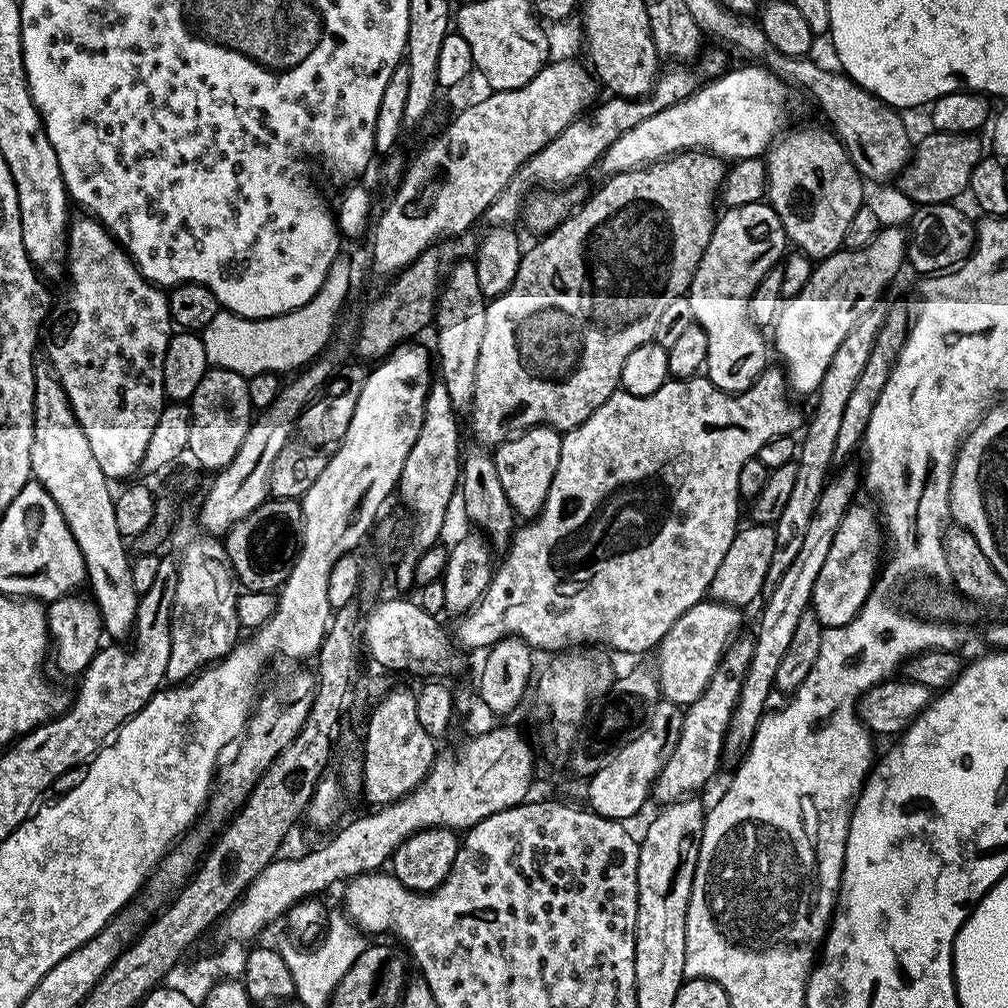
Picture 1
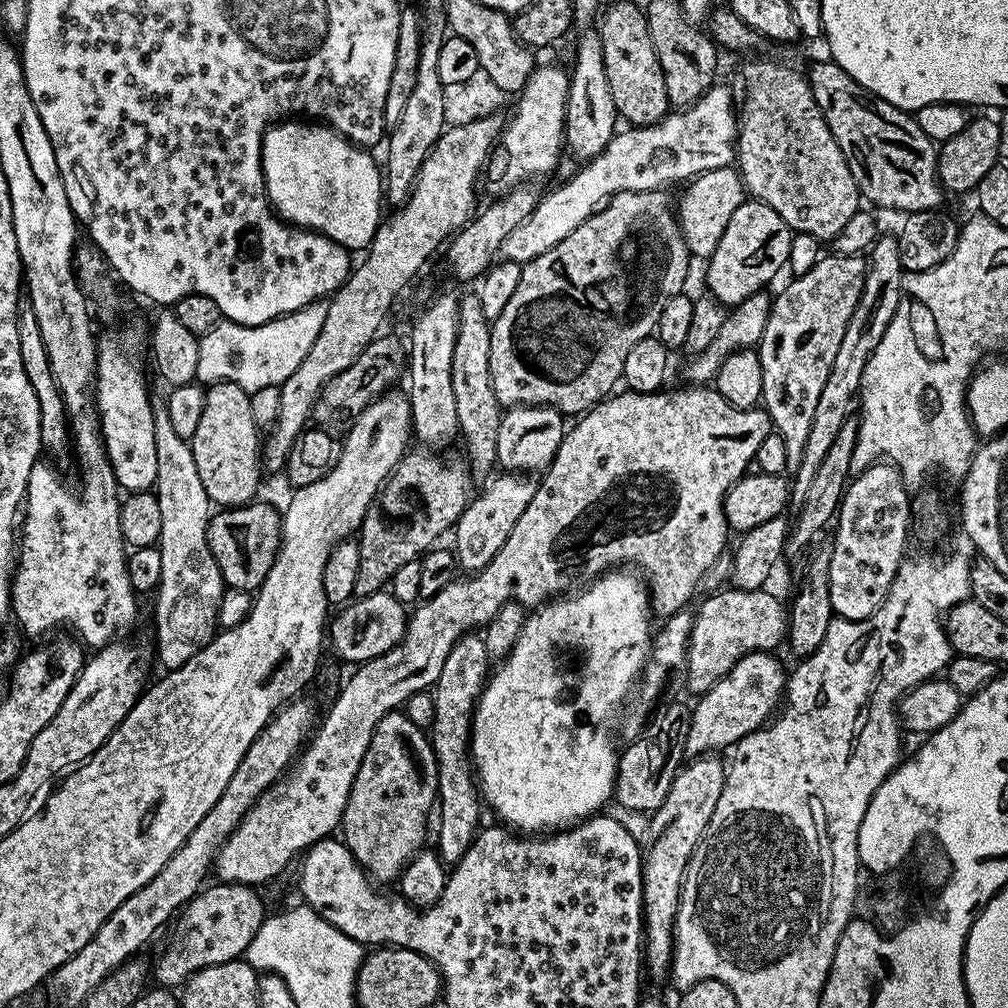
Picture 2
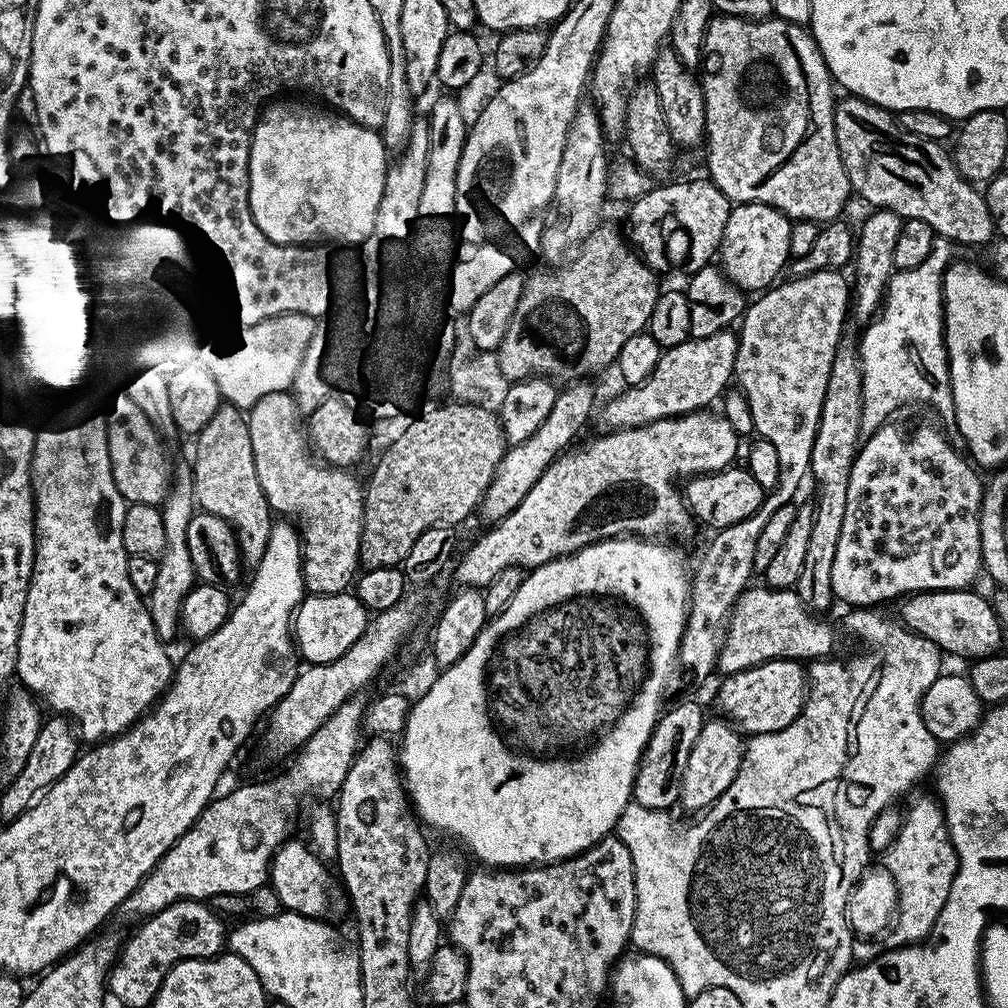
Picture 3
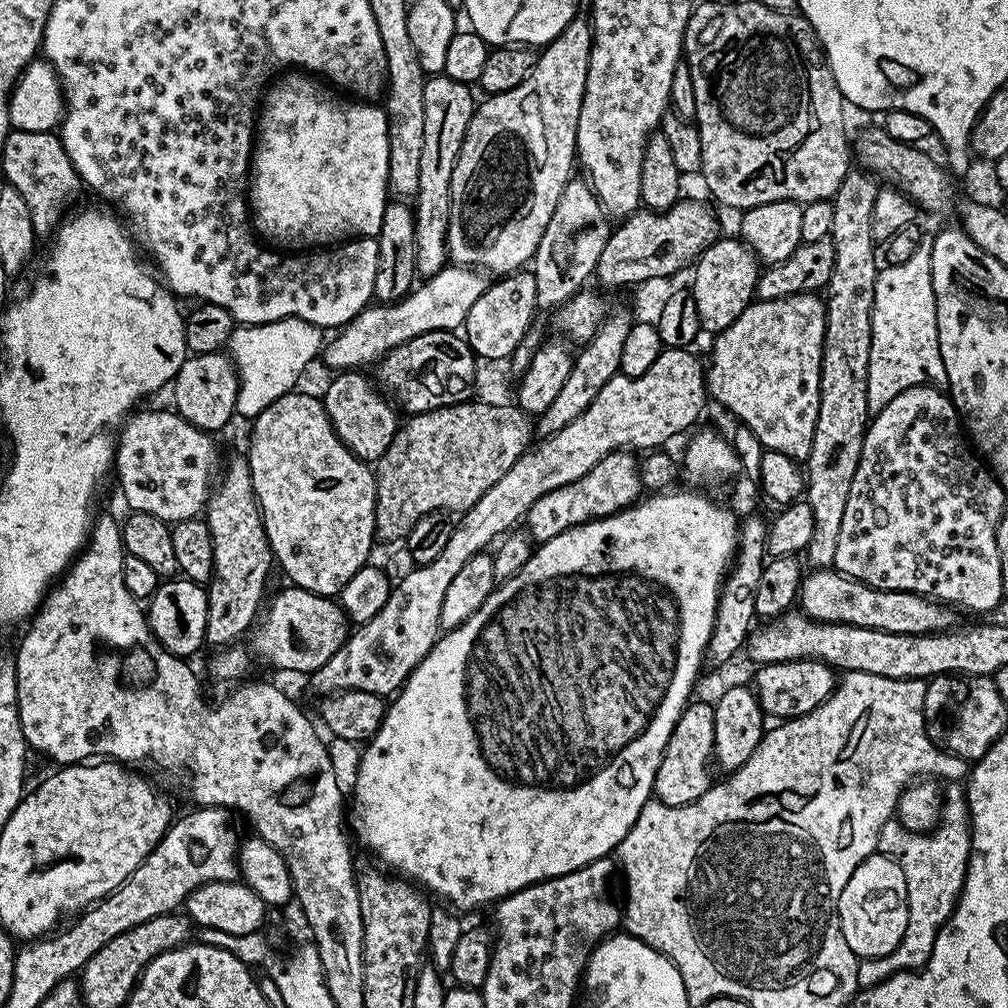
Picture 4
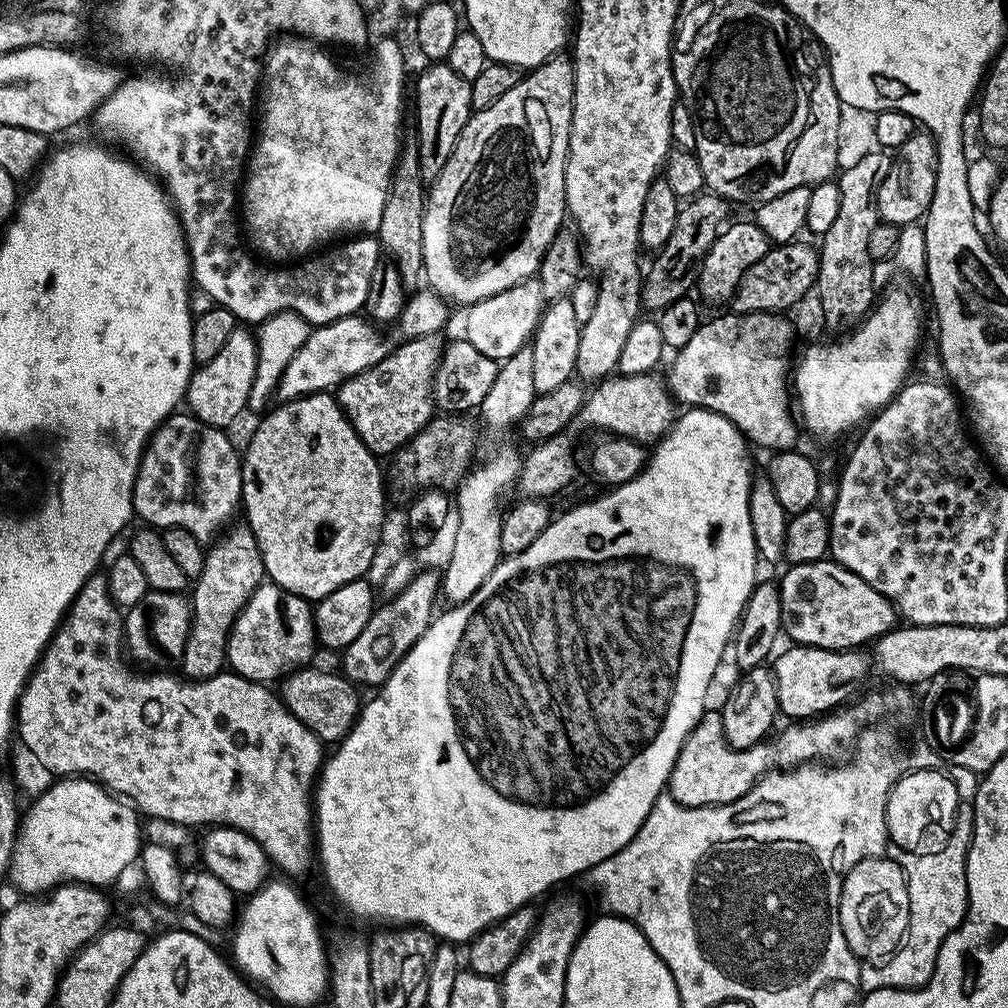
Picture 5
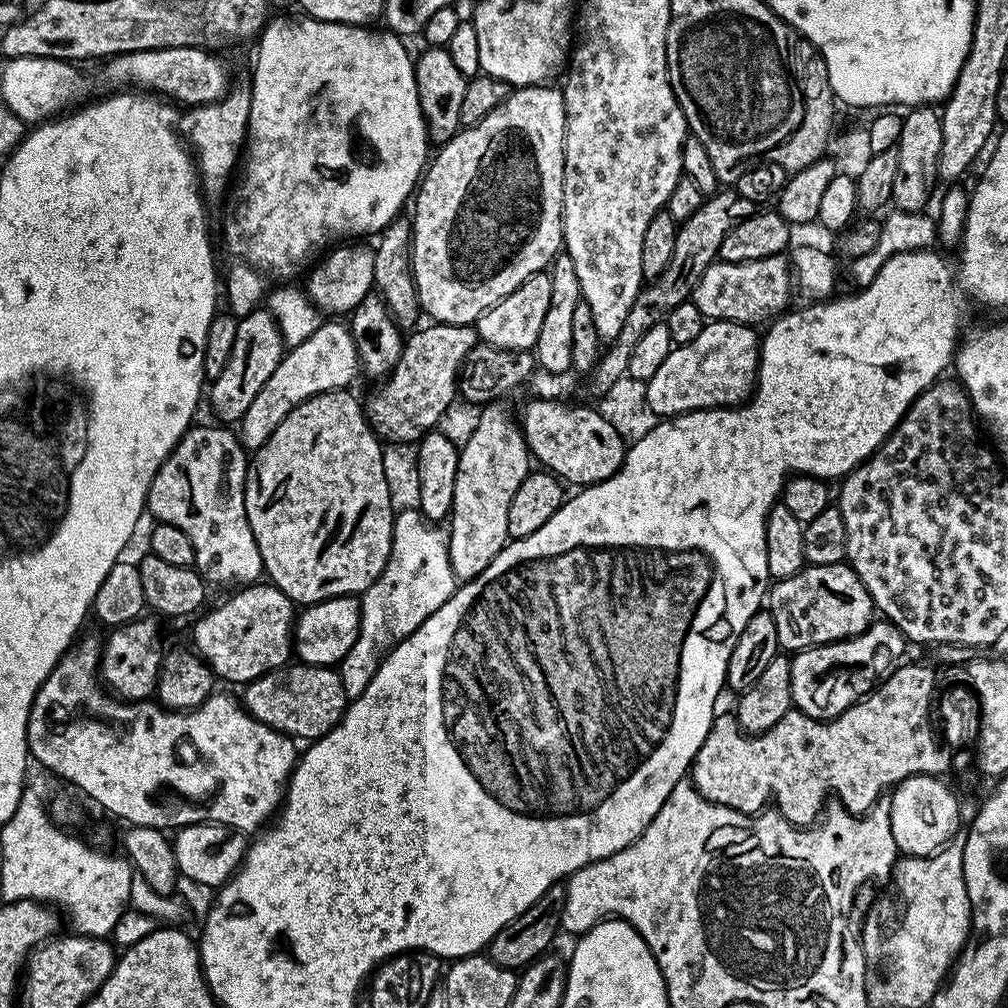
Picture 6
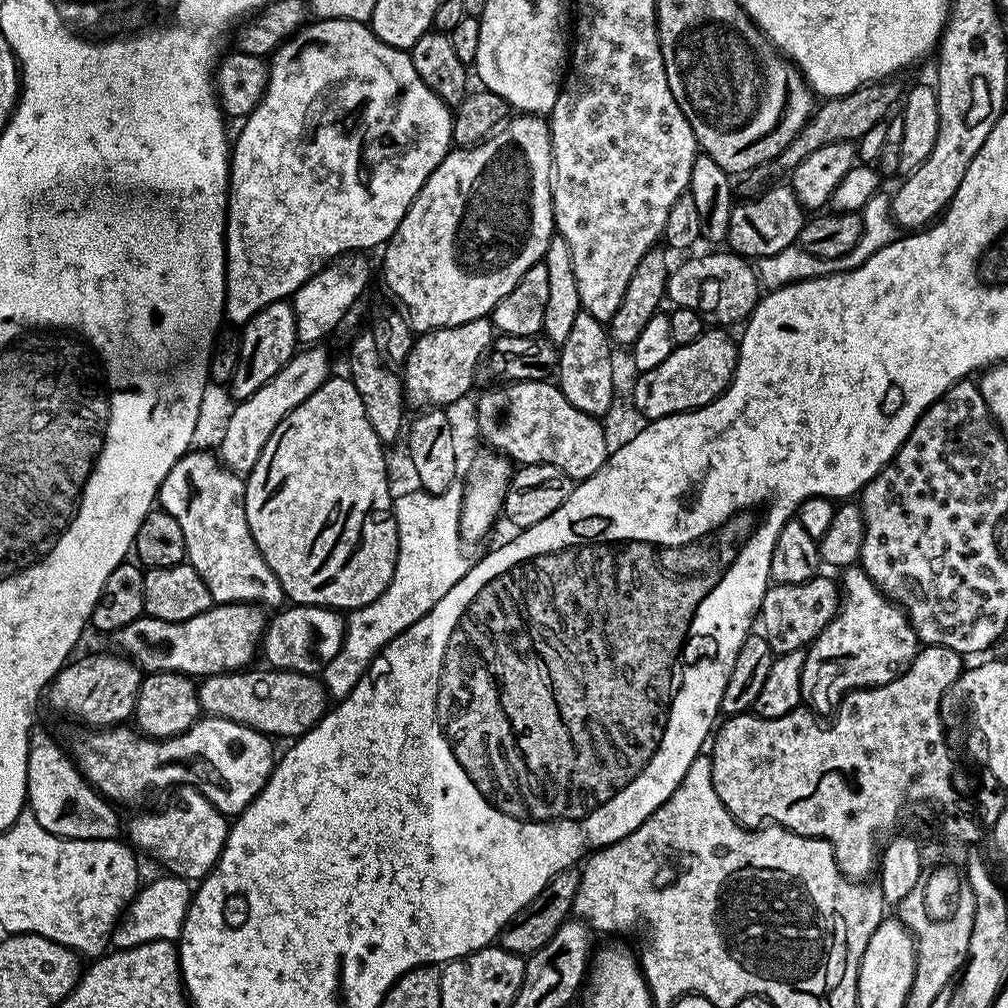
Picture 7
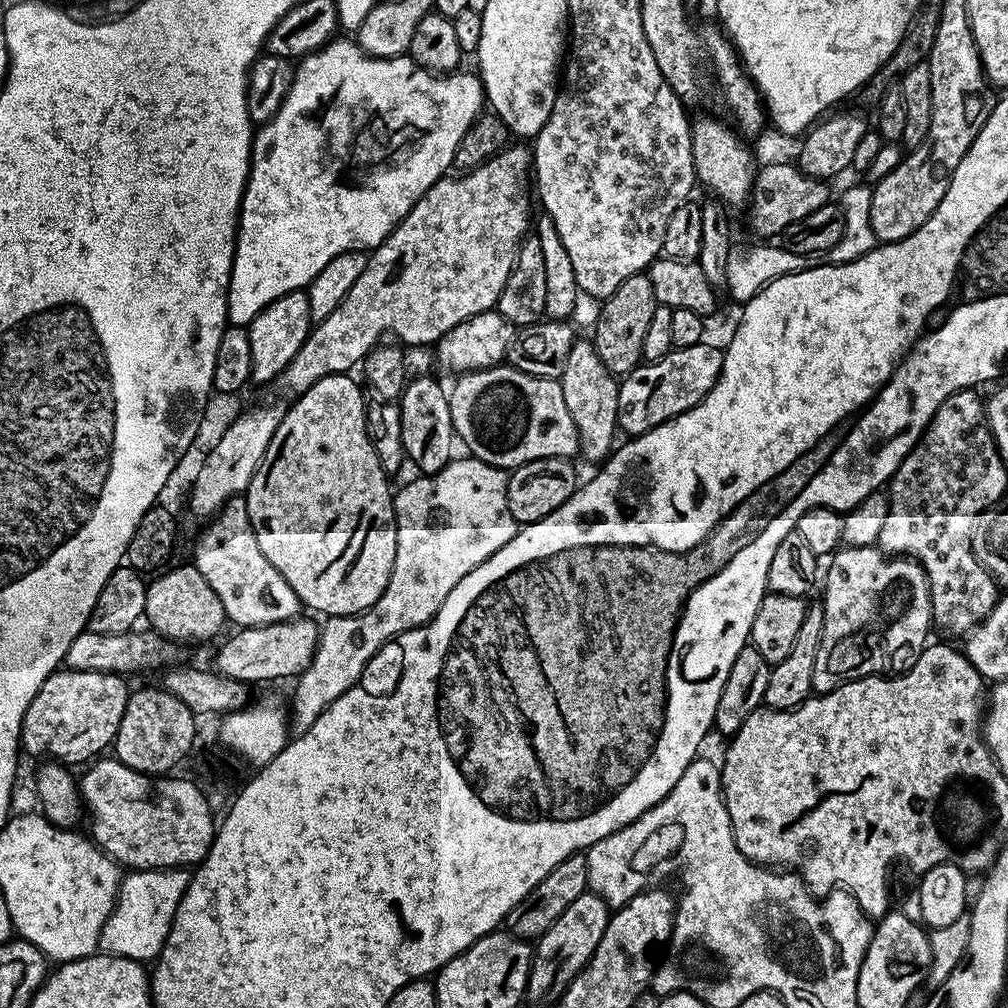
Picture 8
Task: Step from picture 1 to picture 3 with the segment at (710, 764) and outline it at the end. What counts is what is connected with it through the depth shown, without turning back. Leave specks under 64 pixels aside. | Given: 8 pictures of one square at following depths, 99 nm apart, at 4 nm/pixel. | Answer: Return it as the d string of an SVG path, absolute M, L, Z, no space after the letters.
M771 660L725 675L723 679L716 689L715 707L720 707L719 715L735 724L744 734L757 736L786 730L786 726L798 718L808 698L806 668L799 660Z

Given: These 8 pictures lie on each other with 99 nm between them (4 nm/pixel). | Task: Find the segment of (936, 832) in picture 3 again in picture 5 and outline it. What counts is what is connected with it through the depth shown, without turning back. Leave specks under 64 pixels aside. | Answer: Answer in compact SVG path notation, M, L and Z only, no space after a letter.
M964 802L956 811L956 819L946 836L948 841L937 852L908 851L899 847L891 849L890 856L904 872L909 888L909 928L900 948L880 964L881 968L861 967L860 986L865 993L879 988L920 988L930 982L942 942L946 942L950 933L960 927L968 912L966 870L973 826L972 805Z

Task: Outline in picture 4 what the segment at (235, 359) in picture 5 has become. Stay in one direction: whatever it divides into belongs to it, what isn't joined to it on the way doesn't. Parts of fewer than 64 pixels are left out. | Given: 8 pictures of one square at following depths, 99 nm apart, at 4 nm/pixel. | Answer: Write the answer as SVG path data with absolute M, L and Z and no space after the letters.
M223 351L210 354L192 354L178 370L171 385L175 411L186 422L209 434L216 434L219 428L234 420L236 399L240 389L240 377L236 375L236 366Z

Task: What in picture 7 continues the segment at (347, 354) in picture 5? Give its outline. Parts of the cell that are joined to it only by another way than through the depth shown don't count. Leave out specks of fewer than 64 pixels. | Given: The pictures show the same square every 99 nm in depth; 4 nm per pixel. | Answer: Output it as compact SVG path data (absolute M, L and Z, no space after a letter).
M308 346L297 351L295 356L266 382L266 386L261 386L259 390L254 390L250 398L239 401L235 405L236 409L228 416L228 421L224 424L224 433L220 436L220 449L218 455L221 464L229 468L232 472L247 474L252 471L253 466L258 462L266 442L270 442L270 434L294 410L294 406L302 406L310 394L318 390L330 379L328 372L328 352L324 346Z

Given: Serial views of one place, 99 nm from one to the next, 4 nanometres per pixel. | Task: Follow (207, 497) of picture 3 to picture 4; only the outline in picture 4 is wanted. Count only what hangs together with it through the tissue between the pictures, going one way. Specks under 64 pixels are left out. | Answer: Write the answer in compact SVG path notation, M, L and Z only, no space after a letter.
M243 455L234 457L222 472L223 468L206 505L206 523L212 539L212 578L206 585L206 641L216 650L235 645L239 641L236 639L257 623L266 600L264 587L272 568L274 572L272 547L254 494L247 459Z

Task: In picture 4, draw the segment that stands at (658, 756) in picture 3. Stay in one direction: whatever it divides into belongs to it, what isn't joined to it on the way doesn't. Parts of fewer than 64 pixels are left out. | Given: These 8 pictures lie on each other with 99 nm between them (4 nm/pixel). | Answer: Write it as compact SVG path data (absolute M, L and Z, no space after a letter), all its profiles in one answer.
M696 700L678 718L674 730L670 734L670 742L666 742L666 750L662 754L662 762L656 771L655 799L661 800L667 808L677 808L683 804L702 798L714 783L714 777L708 773L708 763L713 763L712 747L714 746L714 707L704 701Z

